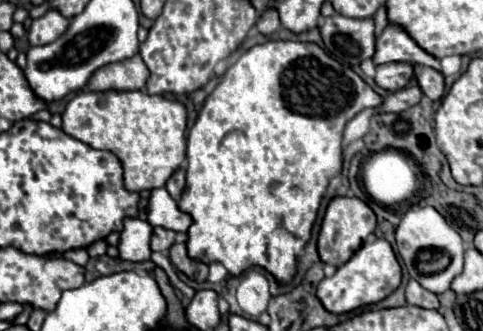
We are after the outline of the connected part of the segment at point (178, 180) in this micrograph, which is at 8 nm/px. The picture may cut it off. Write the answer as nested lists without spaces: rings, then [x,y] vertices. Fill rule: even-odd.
[[[180,167],[180,169],[174,171],[174,175],[172,175],[172,177],[168,179],[168,183],[166,183],[168,193],[170,193],[176,201],[180,201],[180,195],[182,195],[182,191],[184,191],[184,179],[186,179],[186,169]]]

